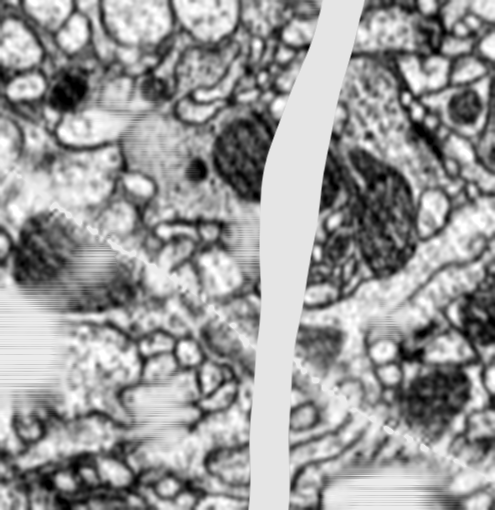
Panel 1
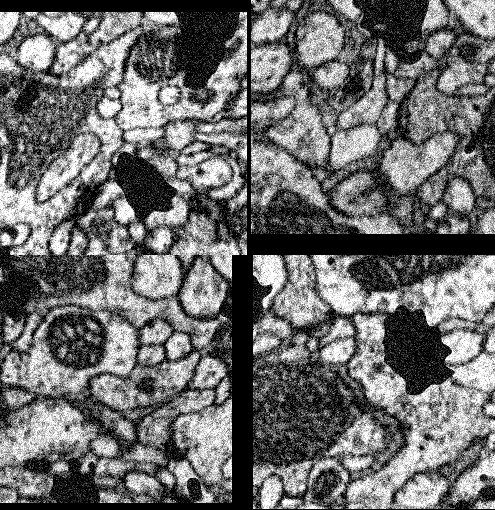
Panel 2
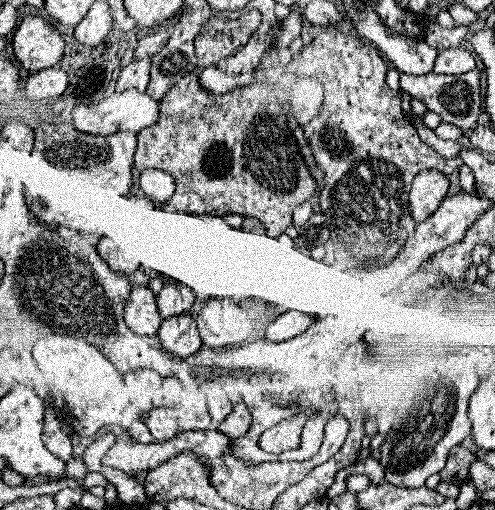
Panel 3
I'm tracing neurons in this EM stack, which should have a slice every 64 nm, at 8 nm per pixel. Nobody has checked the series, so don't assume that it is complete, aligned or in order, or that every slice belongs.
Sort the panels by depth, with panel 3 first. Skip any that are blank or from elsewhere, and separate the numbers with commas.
3, 1, 2

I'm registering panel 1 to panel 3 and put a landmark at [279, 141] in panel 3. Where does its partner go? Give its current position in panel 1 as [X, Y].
[252, 150]

